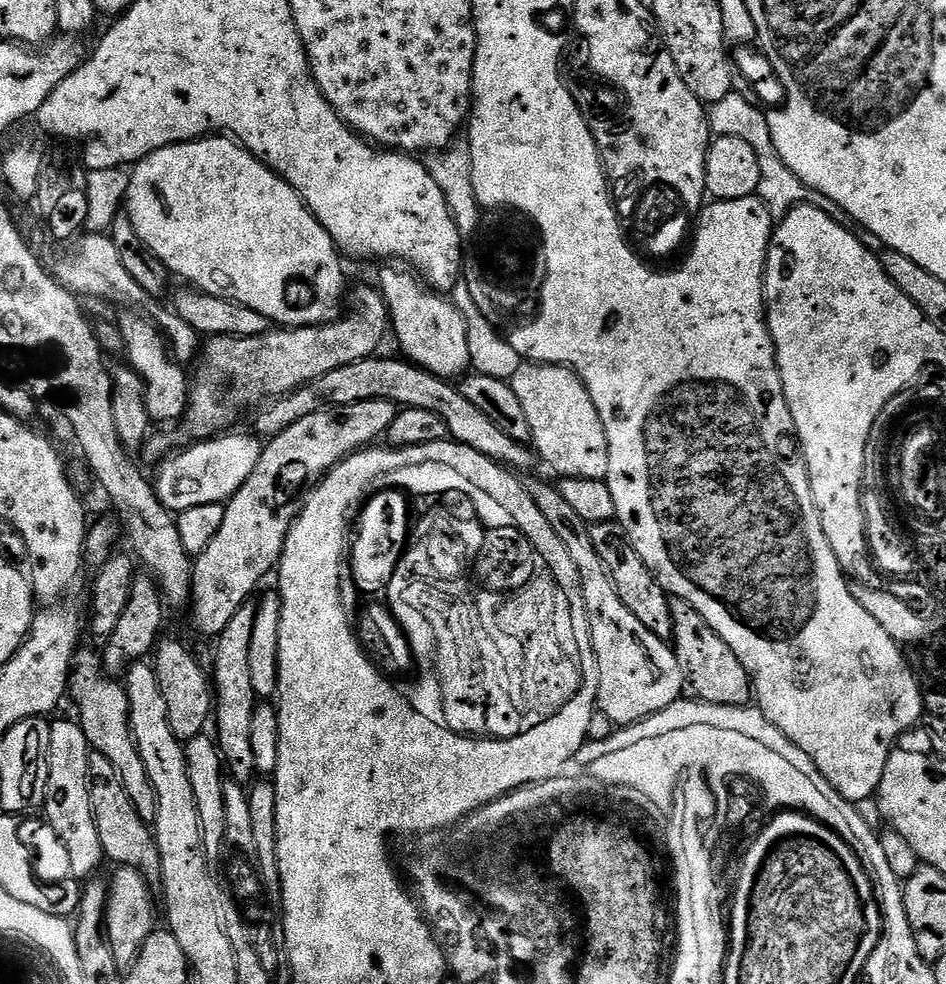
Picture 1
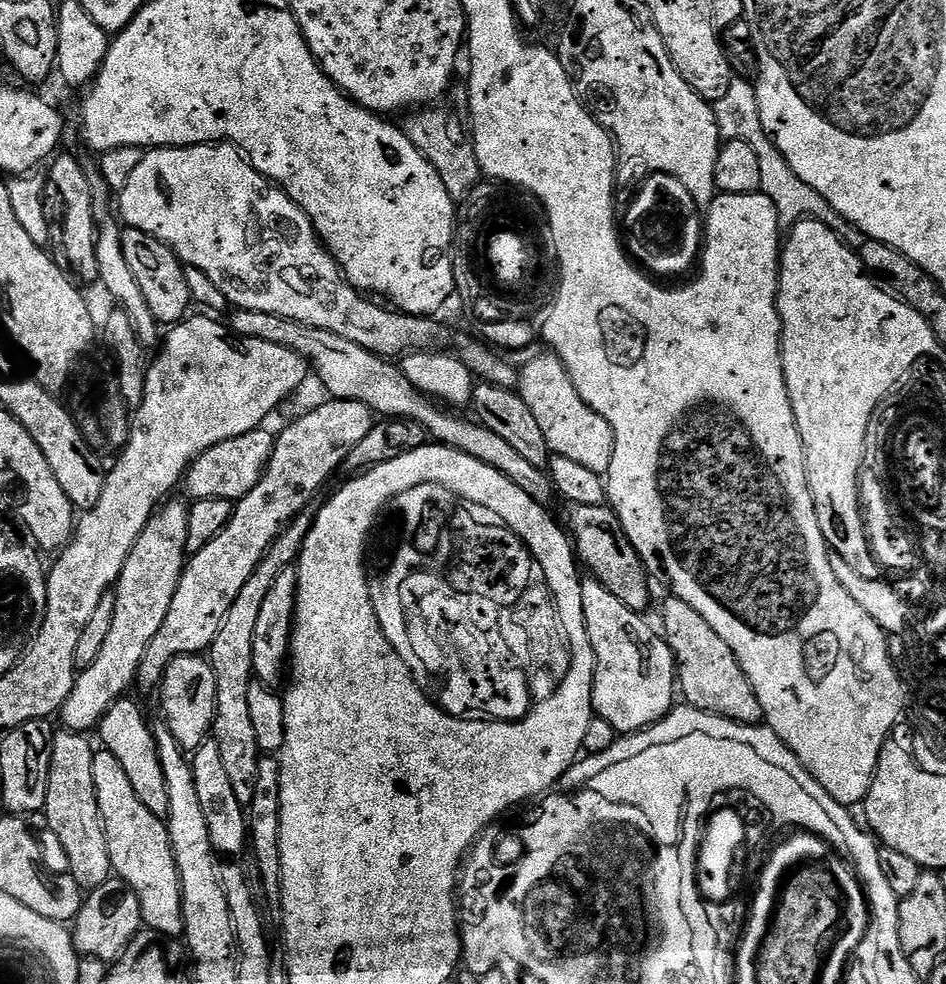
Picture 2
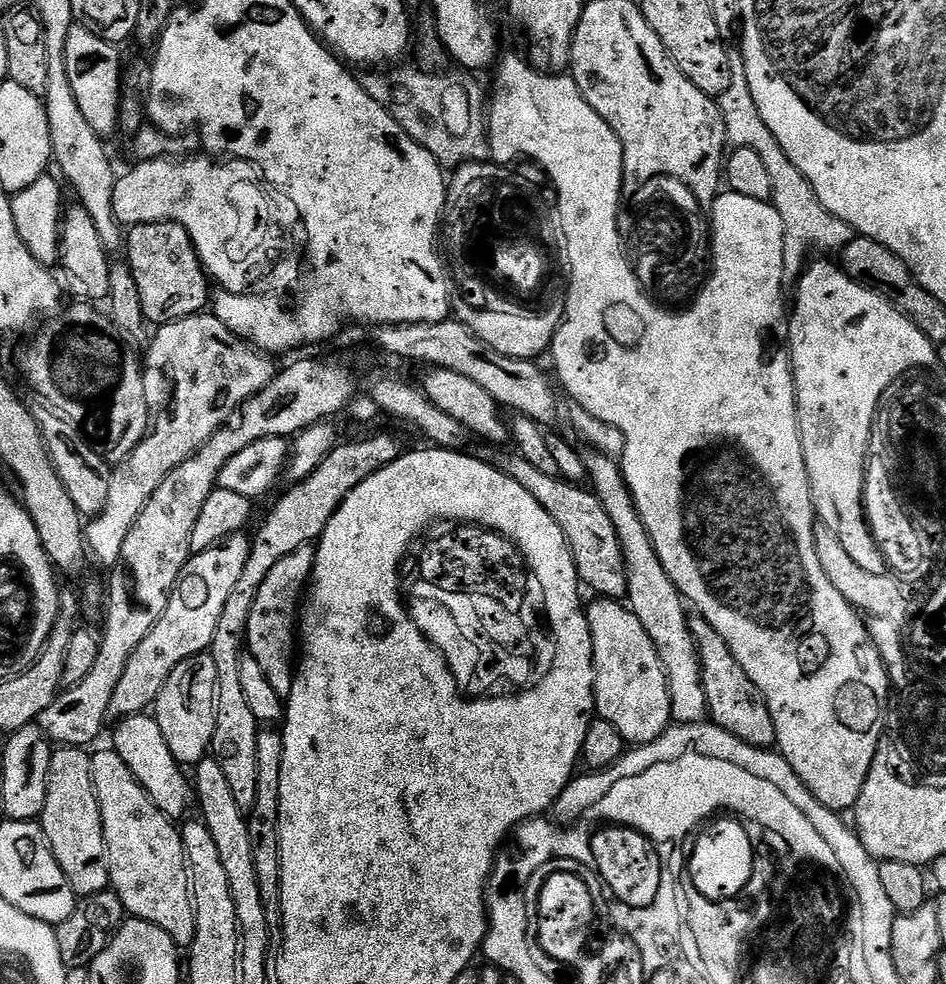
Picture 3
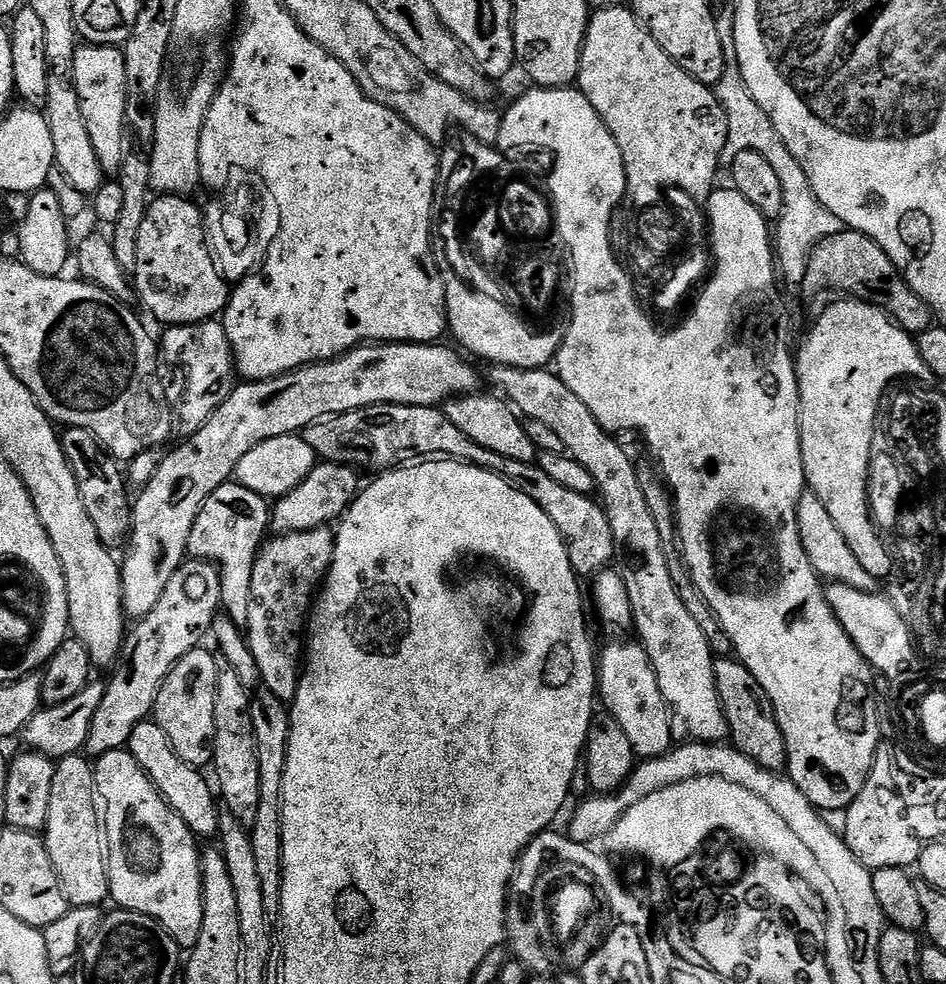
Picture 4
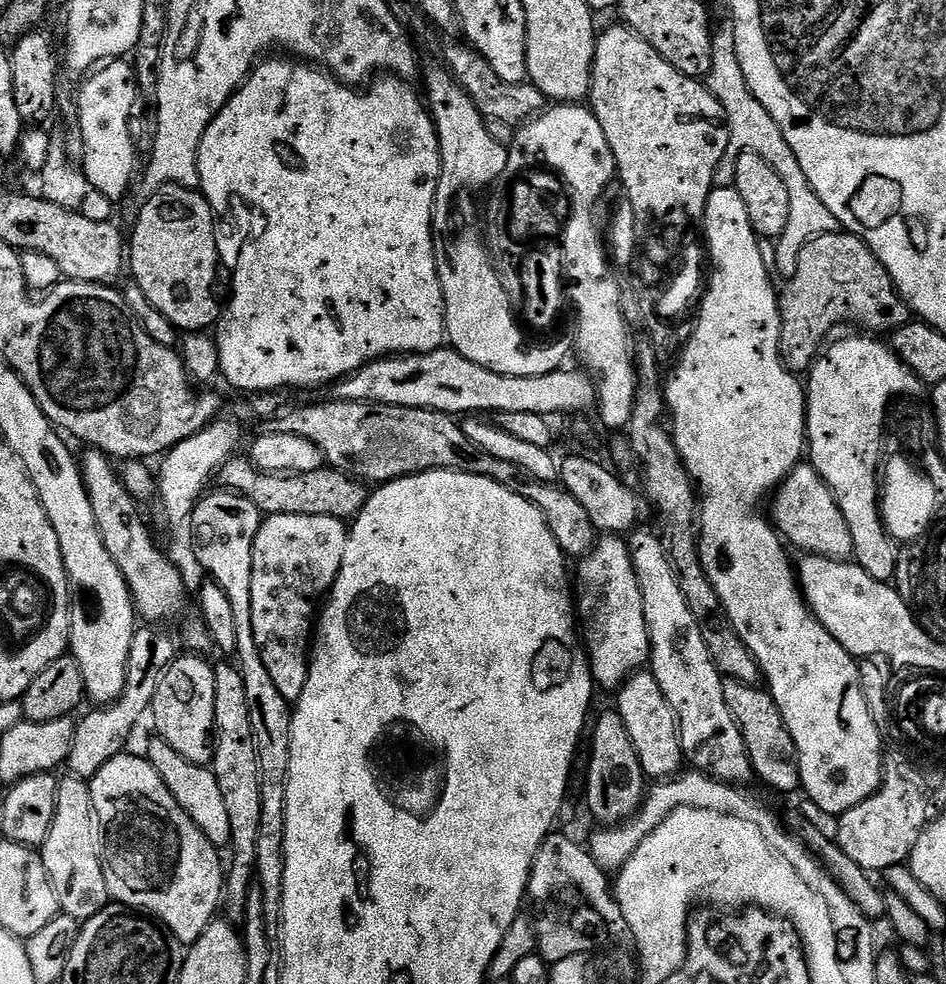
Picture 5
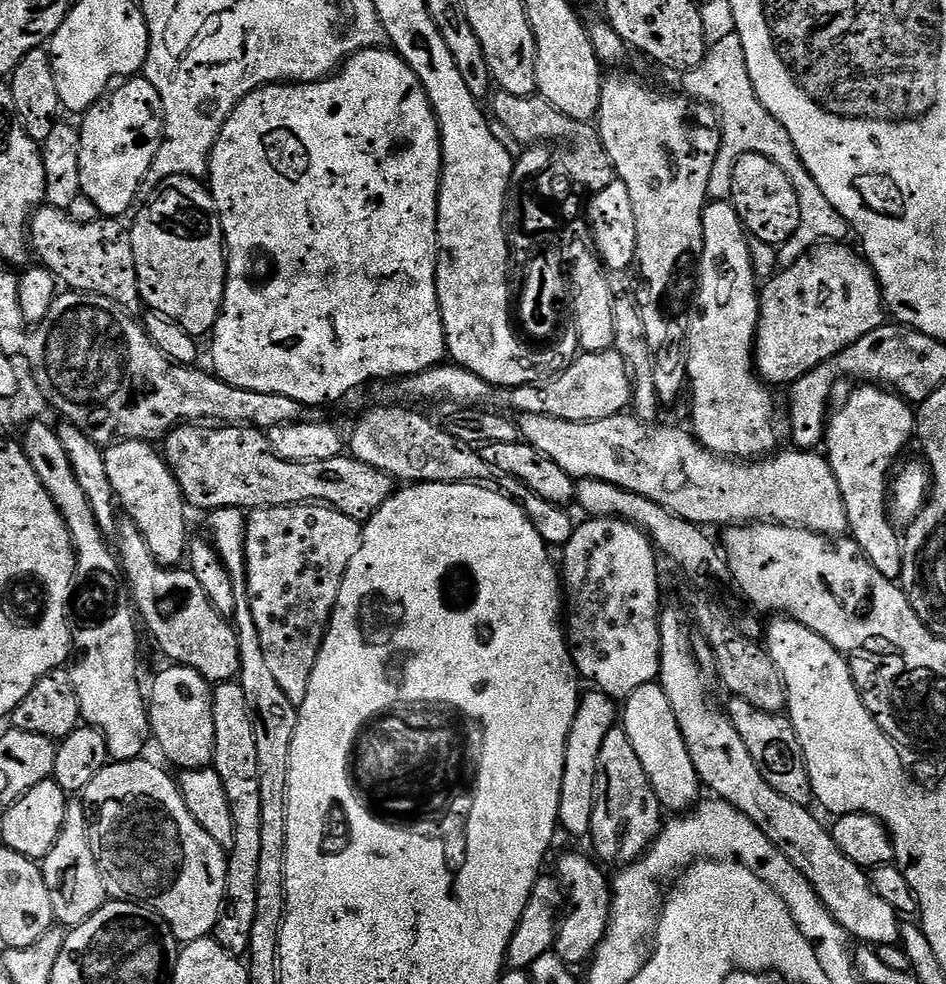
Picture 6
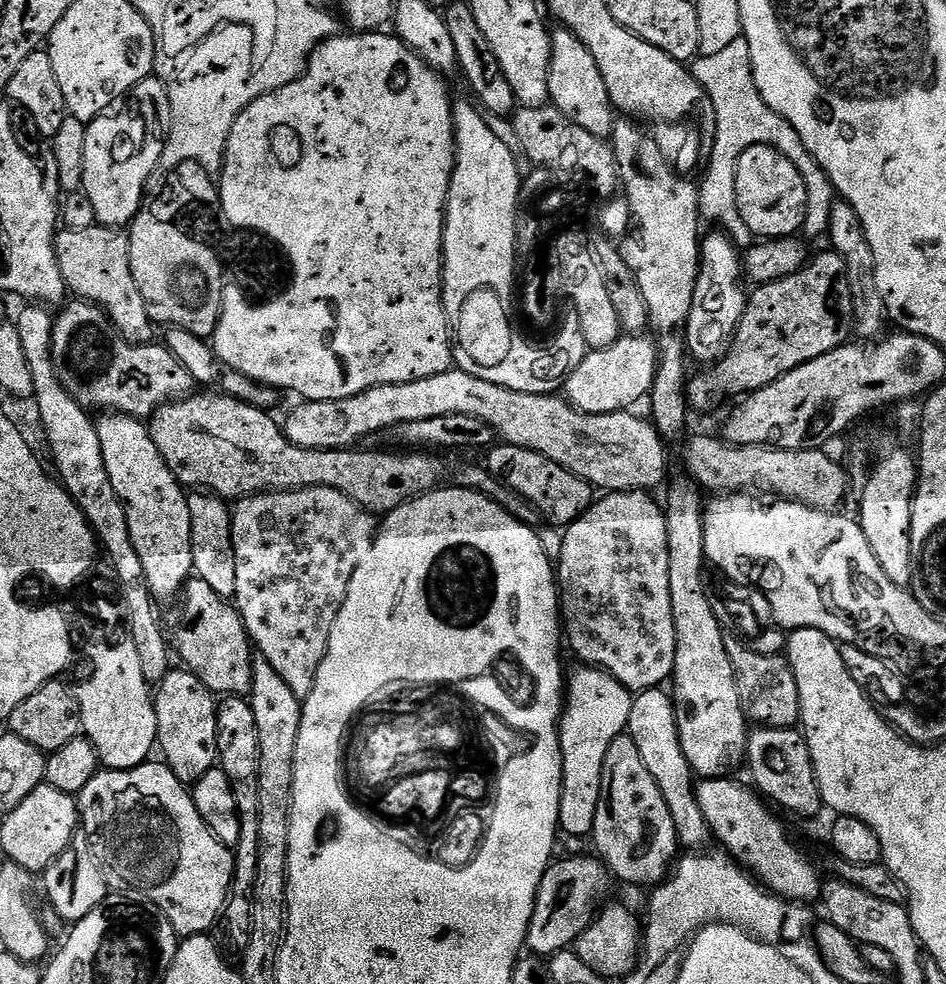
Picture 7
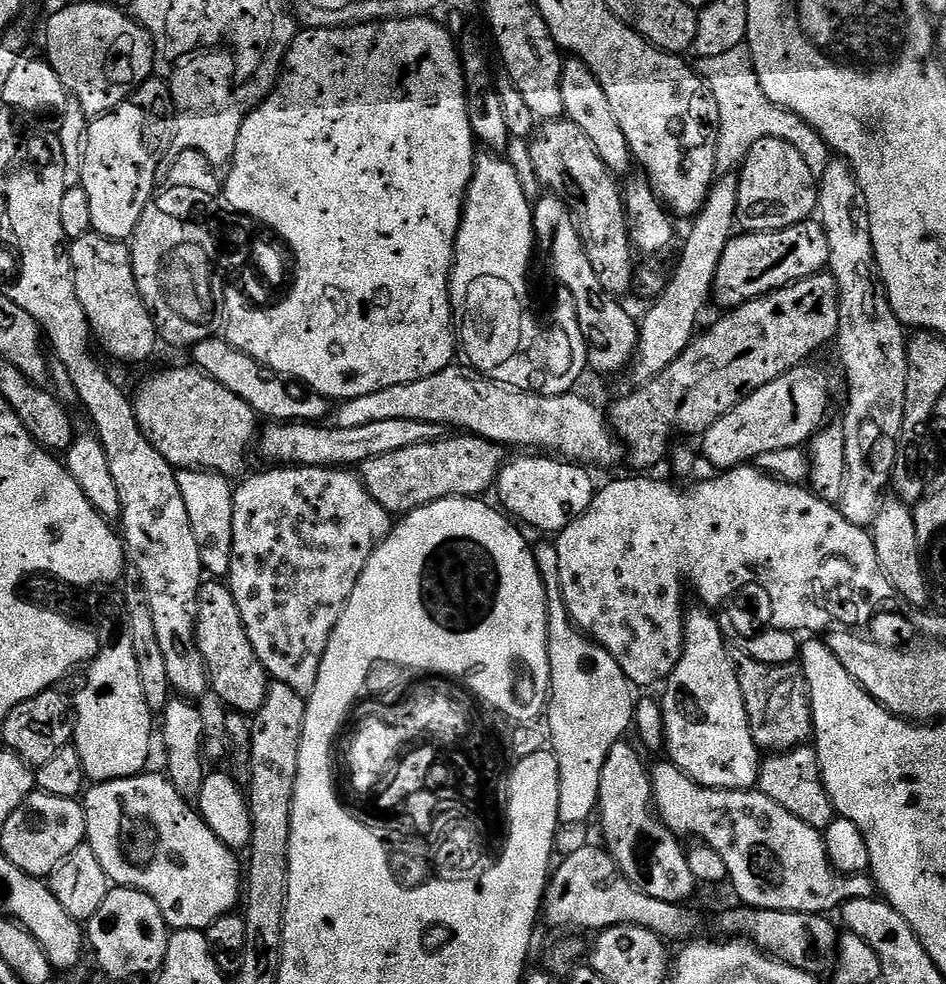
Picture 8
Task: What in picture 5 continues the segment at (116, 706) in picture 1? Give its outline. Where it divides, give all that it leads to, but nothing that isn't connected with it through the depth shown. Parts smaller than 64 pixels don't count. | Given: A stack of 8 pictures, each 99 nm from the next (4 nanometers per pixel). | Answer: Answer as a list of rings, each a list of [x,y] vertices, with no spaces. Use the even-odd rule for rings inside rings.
[[[152,738],[149,742],[146,758],[154,766],[154,770],[158,770],[162,782],[166,782],[166,790],[174,794],[174,802],[178,802],[178,806],[182,806],[182,810],[190,814],[190,822],[194,822],[194,826],[198,826],[198,830],[206,834],[208,841],[217,850],[227,849],[232,843],[230,817],[222,799],[222,789],[218,786],[218,778],[211,767],[186,762],[186,758],[182,758],[182,754],[178,754],[178,750],[170,746],[170,742],[159,738]]]

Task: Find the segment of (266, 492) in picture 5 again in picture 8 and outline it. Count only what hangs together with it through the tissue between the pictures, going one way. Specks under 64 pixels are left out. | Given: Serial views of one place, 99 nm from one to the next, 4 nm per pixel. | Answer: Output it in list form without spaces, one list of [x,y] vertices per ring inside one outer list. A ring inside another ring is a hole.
[[[187,367],[156,372],[136,396],[134,392],[132,409],[136,411],[138,426],[150,446],[173,468],[239,477],[248,464],[248,451],[253,451],[258,440],[256,412],[238,394],[230,394],[222,382],[214,382],[198,367]],[[448,434],[442,440],[434,442],[422,442],[418,446],[406,446],[406,450],[390,450],[390,454],[382,454],[382,458],[370,458],[365,464],[359,465],[358,476],[362,481],[364,488],[370,494],[370,498],[374,498],[374,502],[378,502],[378,506],[382,506],[389,514],[407,514],[418,510],[427,504],[433,504],[439,500],[450,500],[453,498],[480,498],[485,494],[484,491],[491,489],[495,485],[496,480],[500,476],[500,467],[506,462],[505,449],[501,445],[493,444],[491,440],[483,440],[480,436],[471,434]]]

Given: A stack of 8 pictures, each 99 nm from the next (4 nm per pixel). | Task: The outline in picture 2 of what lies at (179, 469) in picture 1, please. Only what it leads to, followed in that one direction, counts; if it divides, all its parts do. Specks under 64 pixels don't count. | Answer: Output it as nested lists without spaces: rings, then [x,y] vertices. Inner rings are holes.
[[[267,427],[255,428],[252,432],[242,434],[238,438],[230,438],[218,446],[203,452],[191,466],[182,481],[183,487],[188,487],[188,492],[193,501],[199,502],[210,498],[238,501],[262,478],[266,466],[272,457],[276,445],[276,436],[267,432]]]

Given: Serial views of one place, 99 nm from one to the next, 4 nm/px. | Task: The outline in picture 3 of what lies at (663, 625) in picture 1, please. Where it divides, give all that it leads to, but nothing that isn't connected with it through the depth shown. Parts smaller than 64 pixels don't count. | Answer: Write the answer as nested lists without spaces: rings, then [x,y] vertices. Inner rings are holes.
[[[488,446],[481,447],[481,449],[481,452],[478,452],[479,459],[499,468],[510,478],[514,478],[514,482],[518,482],[518,486],[523,486],[526,494],[532,495],[534,502],[541,504],[546,510],[546,514],[550,514],[550,518],[554,518],[554,522],[558,522],[558,526],[568,543],[570,554],[574,558],[576,576],[579,578],[581,585],[587,591],[589,588],[590,591],[596,592],[592,594],[597,597],[623,601],[628,594],[628,579],[626,578],[626,562],[622,558],[622,542],[618,542],[618,530],[614,526],[614,522],[610,522],[610,517],[606,515],[602,502],[598,502],[595,492],[560,476],[542,474],[542,470],[530,466],[530,462],[526,462],[526,458],[522,458],[518,454],[507,456],[504,450],[493,450]]]

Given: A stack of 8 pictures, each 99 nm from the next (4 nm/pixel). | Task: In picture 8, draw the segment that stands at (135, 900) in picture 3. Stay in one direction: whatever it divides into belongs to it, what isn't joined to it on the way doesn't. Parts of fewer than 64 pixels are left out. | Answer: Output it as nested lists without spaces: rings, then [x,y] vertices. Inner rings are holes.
[[[148,770],[141,775],[131,776],[130,778],[96,782],[83,793],[82,803],[84,806],[84,817],[86,818],[86,843],[90,846],[90,850],[94,850],[102,870],[106,870],[109,881],[113,885],[122,888],[137,888],[146,894],[150,894],[150,898],[154,898],[154,902],[158,902],[158,910],[162,910],[162,918],[167,922],[169,929],[196,928],[207,930],[212,927],[216,920],[229,915],[235,909],[232,908],[235,904],[237,907],[241,903],[242,864],[241,861],[240,864],[236,861],[239,860],[237,853],[225,846],[216,837],[214,830],[210,830],[210,826],[206,826],[206,822],[200,817],[199,811],[189,801],[184,800],[182,794],[178,794],[178,790],[174,790],[174,786],[169,782],[167,775],[160,774],[160,776],[155,776],[152,770]]]

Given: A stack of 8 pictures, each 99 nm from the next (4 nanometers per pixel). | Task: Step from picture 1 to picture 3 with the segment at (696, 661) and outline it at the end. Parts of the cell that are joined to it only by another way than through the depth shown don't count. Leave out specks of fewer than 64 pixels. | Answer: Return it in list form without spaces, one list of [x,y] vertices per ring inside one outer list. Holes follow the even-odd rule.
[[[696,614],[689,619],[688,625],[700,655],[702,686],[706,690],[706,706],[711,723],[734,734],[734,738],[750,746],[771,749],[776,743],[776,731],[764,692],[758,690],[754,682],[750,682],[750,674],[742,670],[742,662],[734,658],[734,650],[726,646],[726,638],[722,638],[722,634],[718,634],[718,630],[710,626],[710,622],[706,622],[703,616]]]

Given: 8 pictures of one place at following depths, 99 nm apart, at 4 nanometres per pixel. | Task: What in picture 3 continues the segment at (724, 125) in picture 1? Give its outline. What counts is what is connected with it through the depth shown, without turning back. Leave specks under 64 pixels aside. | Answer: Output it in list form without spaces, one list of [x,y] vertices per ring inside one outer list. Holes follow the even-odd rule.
[[[729,47],[728,61],[732,75],[730,86],[726,89],[726,94],[718,97],[720,113],[726,126],[726,138],[732,148],[749,148],[762,157],[766,171],[770,174],[770,203],[778,210],[778,214],[782,214],[784,223],[784,278],[785,281],[795,282],[800,279],[800,273],[813,254],[839,253],[851,240],[856,239],[858,233],[849,224],[842,222],[842,218],[830,214],[830,210],[826,210],[822,202],[818,202],[814,186],[810,186],[802,170],[798,170],[798,166],[794,166],[794,162],[786,158],[786,150],[778,146],[778,138],[774,138],[770,126],[762,122],[762,114],[758,114],[758,106],[754,103],[754,94],[750,94],[750,82],[746,82],[743,51],[739,47]]]

